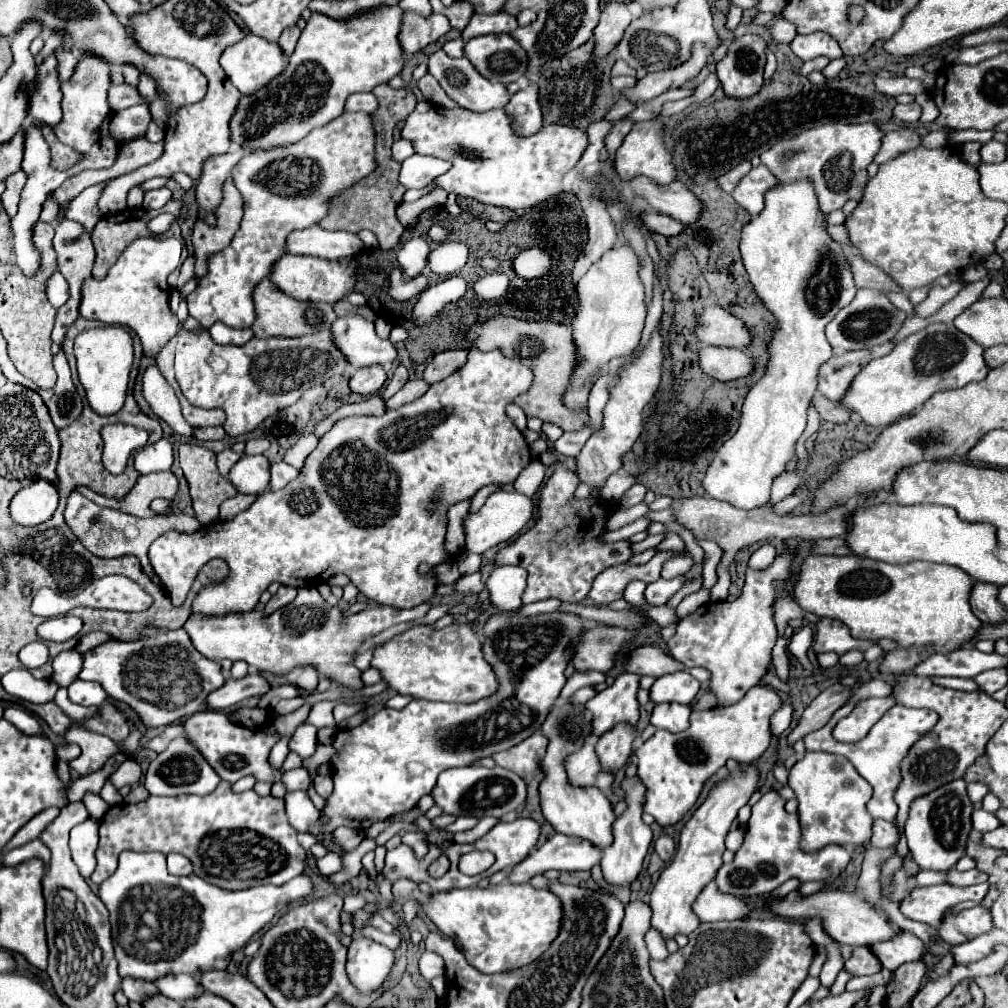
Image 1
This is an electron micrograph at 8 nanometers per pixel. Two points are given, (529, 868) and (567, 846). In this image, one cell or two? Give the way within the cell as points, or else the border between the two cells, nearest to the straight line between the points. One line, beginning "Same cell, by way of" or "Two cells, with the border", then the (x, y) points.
Same cell, by way of (549, 860)

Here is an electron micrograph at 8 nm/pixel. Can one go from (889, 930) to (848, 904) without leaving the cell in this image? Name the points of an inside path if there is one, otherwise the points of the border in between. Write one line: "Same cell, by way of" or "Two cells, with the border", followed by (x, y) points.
Same cell, by way of (861, 925)

